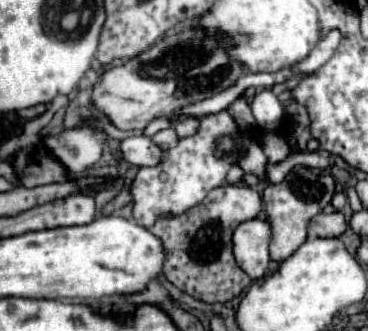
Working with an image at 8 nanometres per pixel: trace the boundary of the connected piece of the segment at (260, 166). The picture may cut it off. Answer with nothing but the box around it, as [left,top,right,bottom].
[238,142,268,180]

